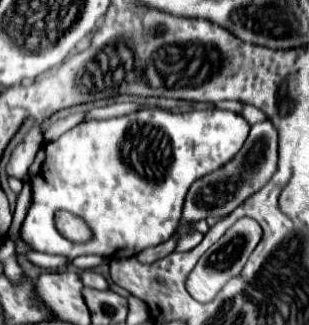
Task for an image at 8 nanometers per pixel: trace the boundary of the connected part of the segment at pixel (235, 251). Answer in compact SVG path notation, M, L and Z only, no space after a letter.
M243 217L243 219L239 219L237 223L233 223L233 225L227 229L227 233L225 233L217 243L213 243L213 245L205 251L205 255L199 259L199 263L197 263L195 269L191 271L191 275L189 275L189 279L187 279L187 291L191 293L191 297L197 299L197 301L203 301L203 303L211 301L211 299L223 289L223 285L225 285L231 277L237 277L237 275L241 273L241 269L243 269L243 265L247 263L249 255L253 253L253 249L255 249L257 243L261 241L261 235L263 235L263 233L261 233L261 227L259 227L259 223L257 223L255 219Z

